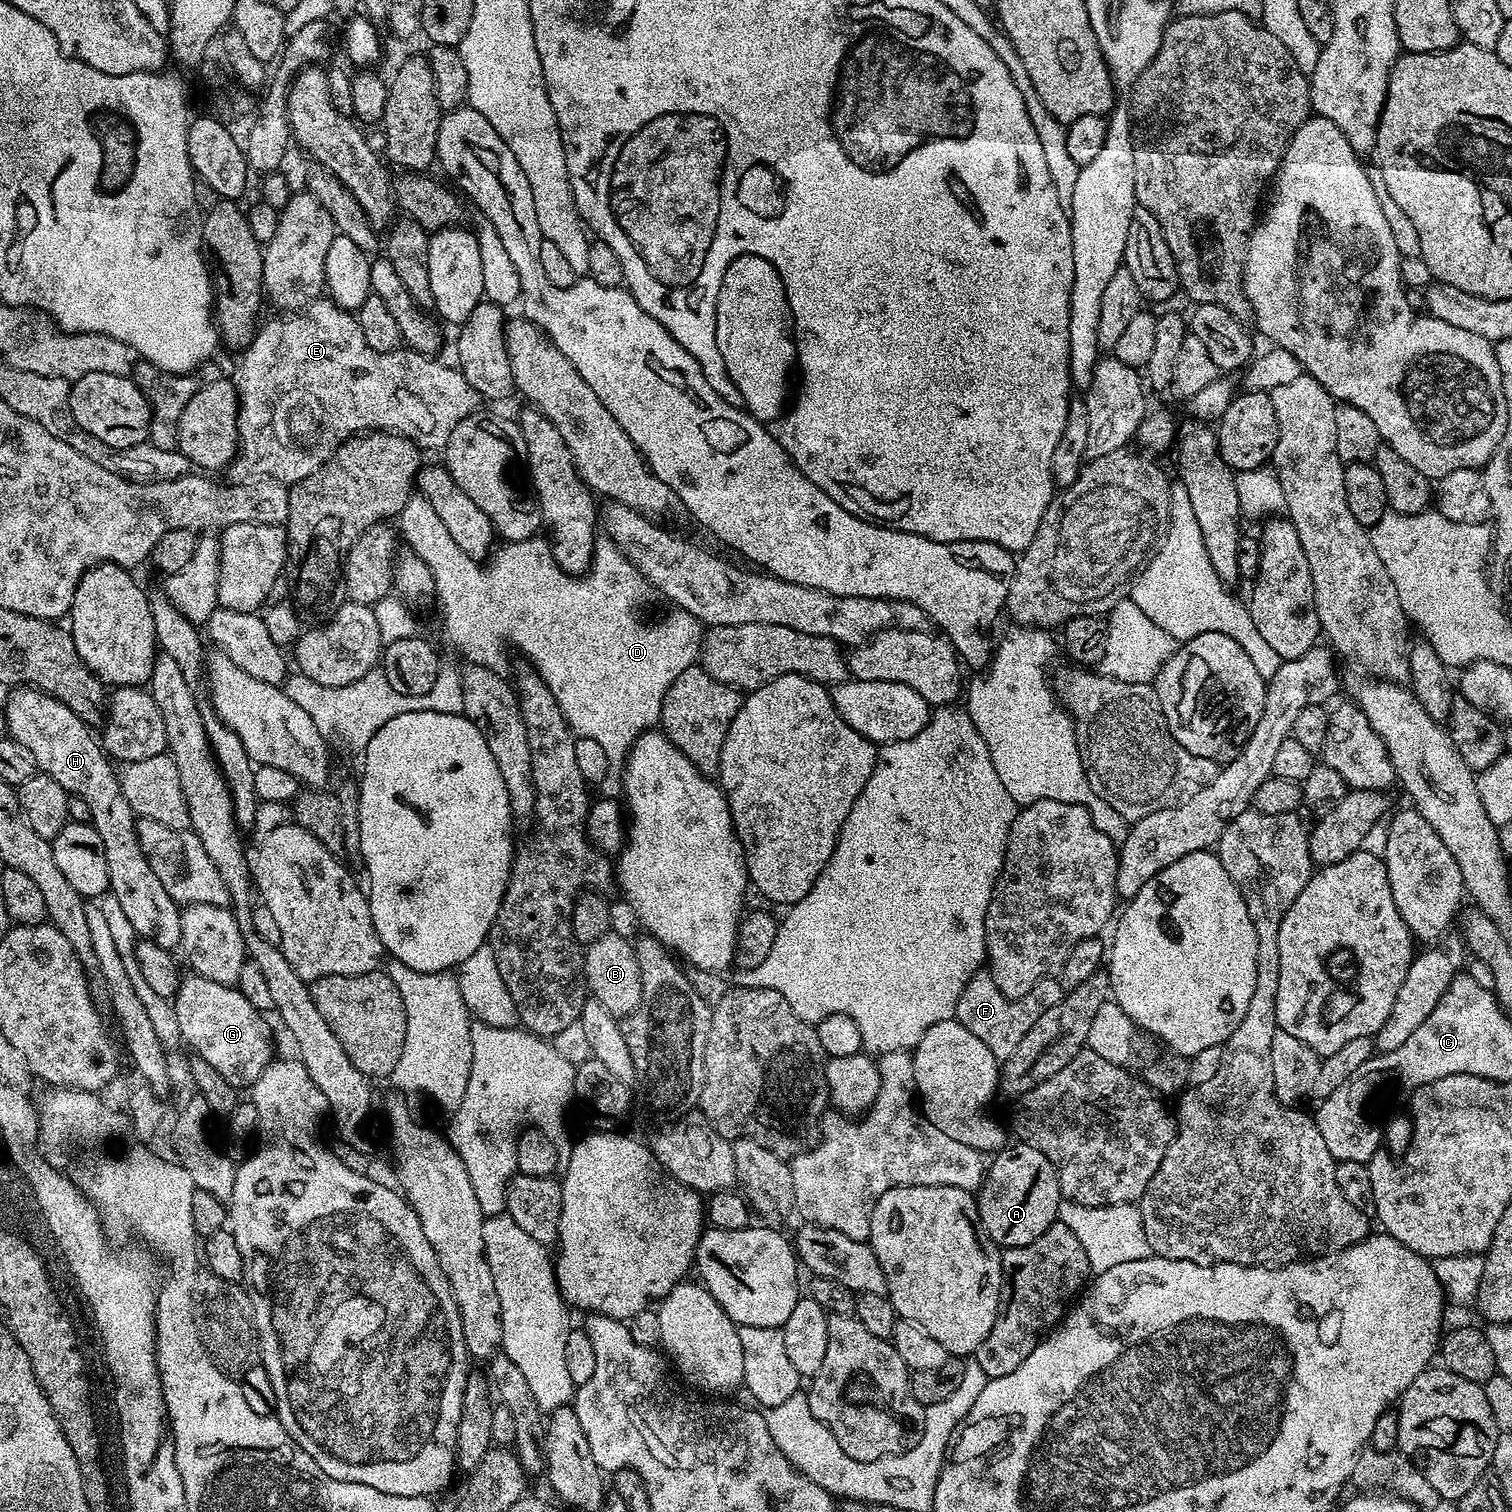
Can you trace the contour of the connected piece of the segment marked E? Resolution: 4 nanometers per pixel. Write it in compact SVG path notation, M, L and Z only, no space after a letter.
M321 298L308 305L307 308L284 314L281 320L272 320L269 324L261 323L256 330L256 337L250 342L248 348L243 349L240 360L240 369L234 375L236 395L240 397L240 413L238 414L238 434L240 443L238 445L238 459L234 468L245 472L245 477L267 478L273 482L279 482L285 486L297 484L302 478L314 474L326 463L329 458L342 446L351 436L358 436L365 432L390 432L397 436L407 436L421 449L436 448L443 449L448 443L450 434L454 434L454 426L462 422L462 418L469 416L471 412L477 411L478 397L476 392L466 382L466 378L460 372L459 367L448 364L439 364L432 356L423 356L421 352L413 352L407 347L401 346L395 352L379 352L370 346L366 346L366 338L362 338L362 326L356 321L355 315L349 309L339 308L338 305L327 298Z

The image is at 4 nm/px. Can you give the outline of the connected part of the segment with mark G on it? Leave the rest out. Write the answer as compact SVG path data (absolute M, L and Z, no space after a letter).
M188 974L181 979L171 1006L178 1018L181 1041L189 1044L195 1055L210 1062L210 1066L237 1090L251 1089L274 1059L269 1017L250 1006L239 988Z

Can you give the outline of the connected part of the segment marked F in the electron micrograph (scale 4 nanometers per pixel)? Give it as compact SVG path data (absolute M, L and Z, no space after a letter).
M981 970L974 973L966 982L966 986L958 998L954 1018L962 1026L966 1026L966 1030L970 1030L970 1034L982 1038L982 1049L989 1057L1003 1062L1011 1058L1014 1050L1018 1050L1018 1042L1022 1042L1022 1038L1026 1038L1030 1026L1034 1026L1034 1022L1038 1022L1038 1018L1042 1018L1042 1014L1046 1014L1046 1010L1058 1006L1065 991L1059 979L1049 978L1038 982L1038 986L1034 986L1034 990L1030 990L1030 994L1017 1000L1011 1000L1006 998L1006 994L1002 994L1002 990L998 990L998 986L994 986L994 978L991 974L987 970Z

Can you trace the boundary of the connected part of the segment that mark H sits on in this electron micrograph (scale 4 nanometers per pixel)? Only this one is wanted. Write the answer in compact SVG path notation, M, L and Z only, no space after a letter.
M16 686L9 692L12 693L9 694L8 701L3 701L2 704L6 710L8 736L18 742L18 746L30 750L30 758L34 758L37 769L43 775L54 778L54 782L58 782L58 786L62 786L62 790L66 790L69 796L77 796L82 798L82 802L86 802L90 810L90 823L98 832L106 854L110 896L116 899L125 922L137 932L135 935L139 939L155 942L169 950L179 949L182 938L181 905L176 904L170 894L166 894L162 882L156 877L154 870L150 870L150 862L142 852L142 842L136 829L138 817L132 811L130 802L126 802L126 794L122 794L117 769L112 769L113 761L106 755L101 741L92 737L93 729L82 718L78 718L78 714L74 714L70 706L58 702L58 698L54 698L49 692L27 686Z

